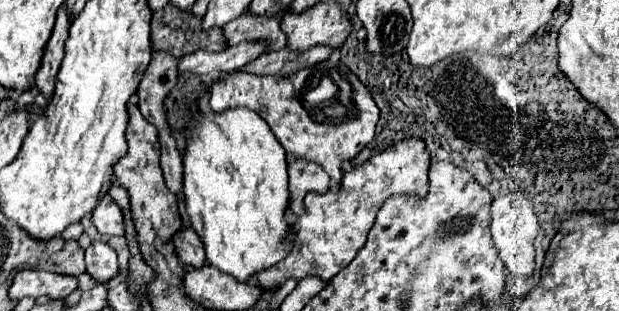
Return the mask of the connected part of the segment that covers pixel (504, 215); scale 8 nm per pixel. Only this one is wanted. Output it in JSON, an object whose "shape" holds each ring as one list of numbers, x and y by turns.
{"shape":[[510,192,506,196,500,196,492,202,490,208,492,214,492,222,490,222,490,230,492,230,492,240,494,240,494,248,498,250,500,260,504,262,506,270,510,270,512,274,516,274,518,278,530,278,534,272,534,238,540,232,538,226,538,218,532,210,532,202,522,194,522,192]]}

